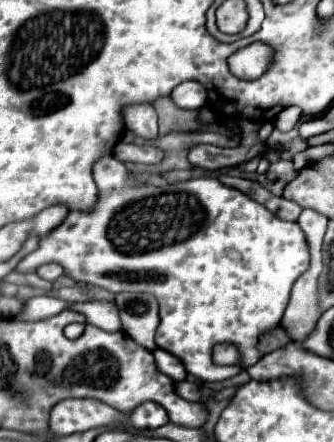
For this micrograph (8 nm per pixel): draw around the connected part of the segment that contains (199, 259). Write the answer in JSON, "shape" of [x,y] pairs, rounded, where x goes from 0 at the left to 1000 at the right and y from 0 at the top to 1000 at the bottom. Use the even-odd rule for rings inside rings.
{"shape":[[[311,353],[281,376],[281,407],[293,421],[287,462],[269,475],[216,475],[180,511],[156,516],[120,543],[114,566],[90,570],[48,611],[102,615],[138,593],[168,593],[222,638],[293,647],[323,661],[455,665],[479,692],[467,783],[515,796],[551,824],[557,842],[605,864],[659,864],[766,824],[778,814],[766,792],[772,760],[838,733],[874,643],[922,611],[928,575],[898,511],[820,489],[796,466],[707,425],[671,421],[647,403],[581,403],[491,421],[425,416],[383,394],[365,367]],[[683,760],[743,760],[743,769]],[[647,778],[701,778],[719,796],[719,819],[701,828],[641,824],[635,787]]]}

